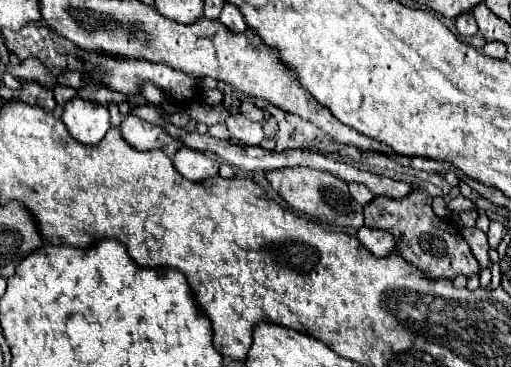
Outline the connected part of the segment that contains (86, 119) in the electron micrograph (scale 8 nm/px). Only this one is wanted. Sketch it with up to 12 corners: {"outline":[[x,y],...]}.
{"outline":[[82,100],[64,104],[70,136],[96,146],[110,130],[106,106]]}

